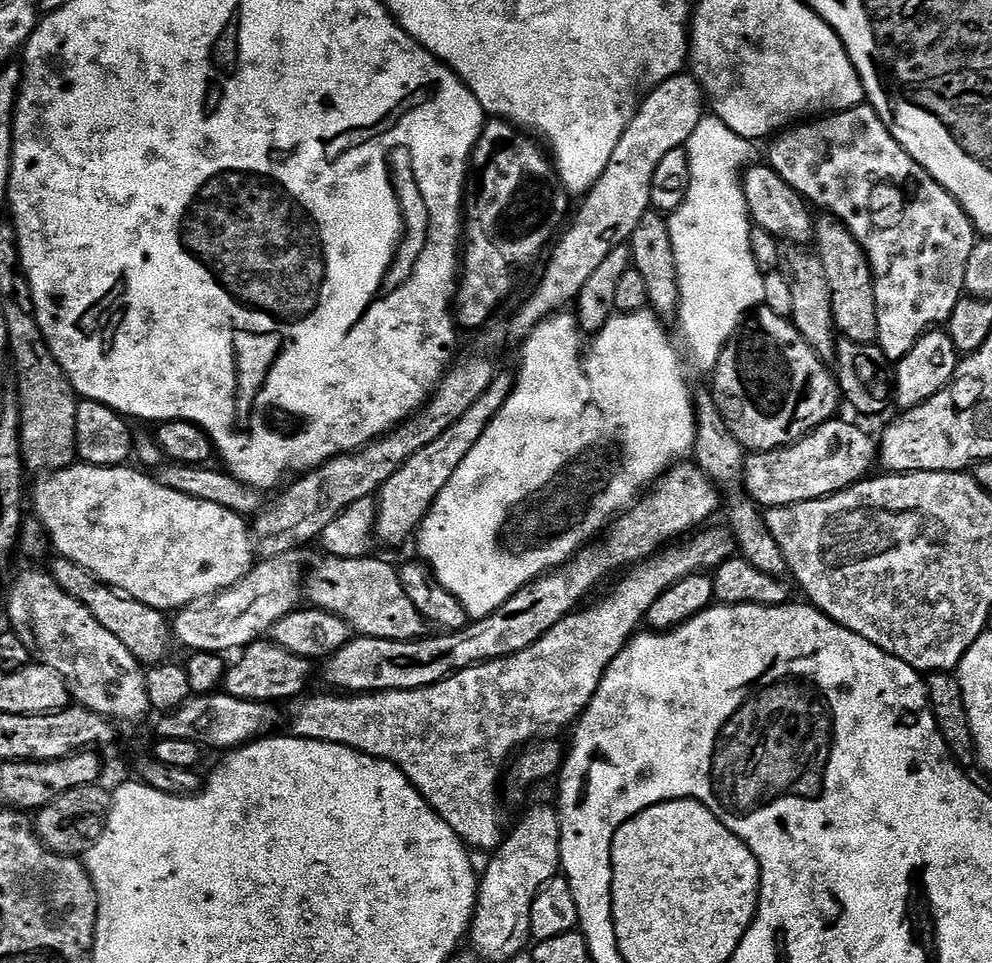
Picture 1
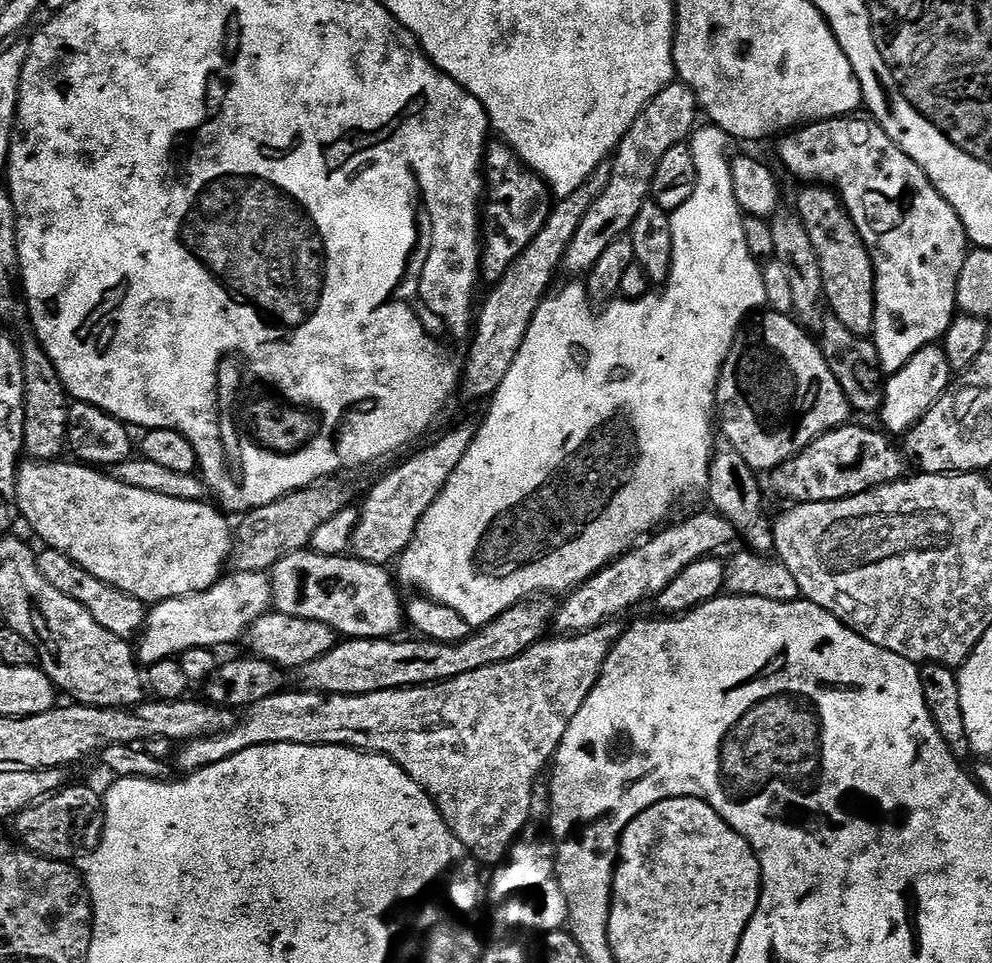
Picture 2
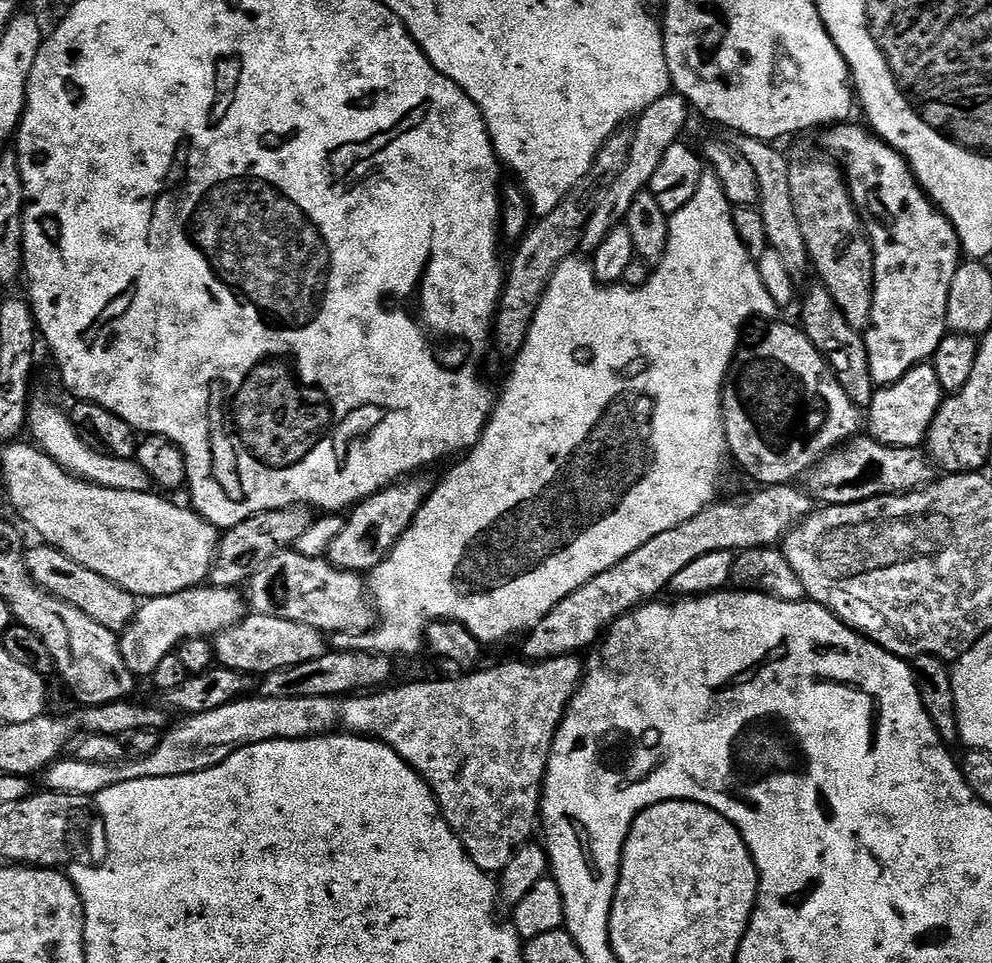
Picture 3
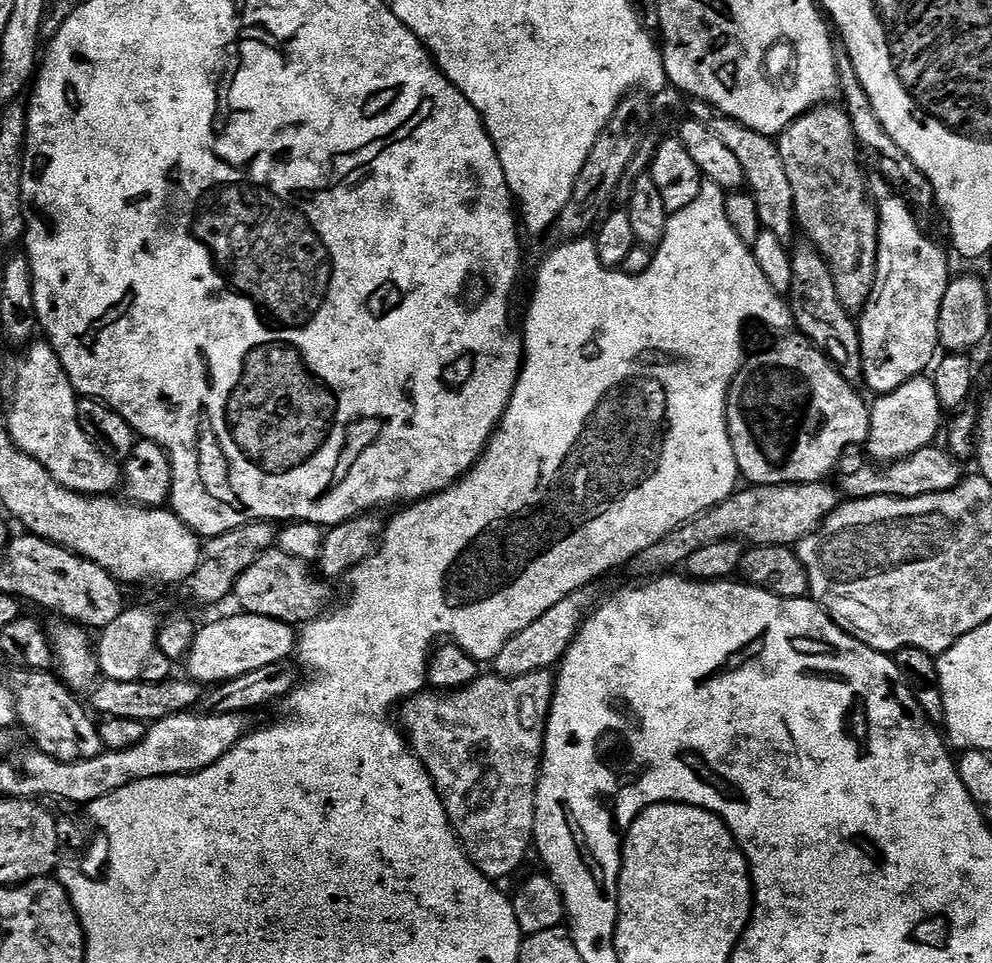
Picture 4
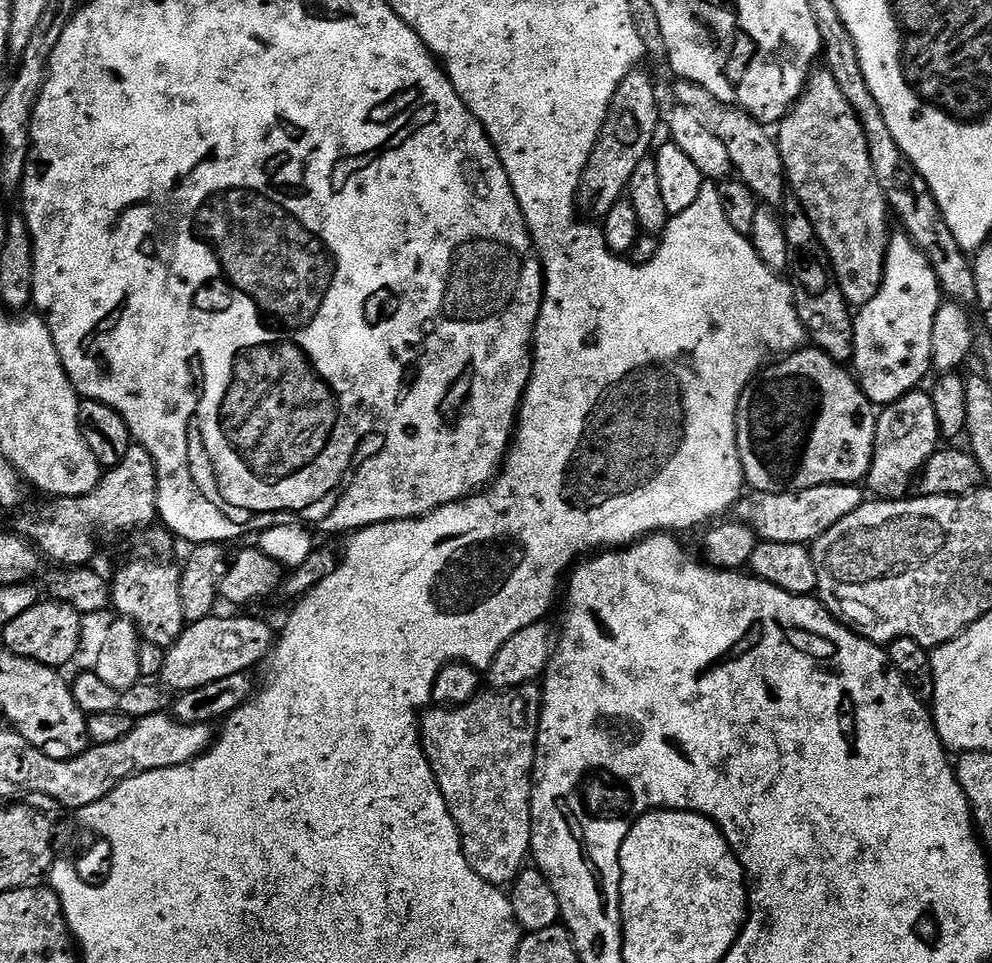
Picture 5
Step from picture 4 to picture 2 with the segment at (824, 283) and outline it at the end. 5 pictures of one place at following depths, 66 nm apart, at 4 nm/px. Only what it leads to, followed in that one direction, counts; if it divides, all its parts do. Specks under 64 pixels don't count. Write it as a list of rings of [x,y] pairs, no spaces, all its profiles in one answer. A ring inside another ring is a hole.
[[[831,314],[819,321],[820,336],[818,343],[834,378],[838,378],[838,386],[842,386],[842,394],[846,394],[849,405],[860,412],[879,413],[884,405],[884,385],[886,373],[878,358],[878,350],[867,336],[853,334],[838,322]]]

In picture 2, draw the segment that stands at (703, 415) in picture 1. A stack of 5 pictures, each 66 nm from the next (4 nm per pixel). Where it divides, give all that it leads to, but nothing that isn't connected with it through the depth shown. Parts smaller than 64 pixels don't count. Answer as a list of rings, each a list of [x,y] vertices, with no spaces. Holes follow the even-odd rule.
[[[720,438],[715,441],[712,449],[712,461],[708,467],[708,486],[706,495],[710,503],[711,511],[717,512],[730,526],[734,526],[737,537],[745,540],[751,551],[761,554],[771,553],[774,549],[774,538],[770,527],[770,516],[764,513],[764,492],[760,489],[761,477],[756,469],[751,468],[734,450],[734,446],[726,439]]]

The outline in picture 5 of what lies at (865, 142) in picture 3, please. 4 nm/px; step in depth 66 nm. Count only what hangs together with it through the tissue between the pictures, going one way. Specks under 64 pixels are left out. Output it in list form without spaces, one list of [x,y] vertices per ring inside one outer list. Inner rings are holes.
[[[893,235],[888,241],[888,253],[884,263],[882,286],[866,306],[855,313],[854,319],[854,354],[851,363],[856,364],[854,375],[860,389],[873,405],[893,404],[907,392],[915,392],[933,371],[931,342],[933,341],[934,320],[942,303],[940,283],[922,250],[908,236]]]

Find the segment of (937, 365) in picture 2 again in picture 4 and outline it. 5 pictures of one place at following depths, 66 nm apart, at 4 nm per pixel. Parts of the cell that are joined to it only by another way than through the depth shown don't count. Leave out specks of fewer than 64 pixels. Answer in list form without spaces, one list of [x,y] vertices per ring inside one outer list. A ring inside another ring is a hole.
[[[927,375],[915,376],[910,382],[898,386],[898,390],[877,395],[871,401],[870,411],[872,428],[868,432],[866,451],[876,462],[904,460],[910,454],[929,447],[935,441],[932,439],[942,432],[940,399]]]

